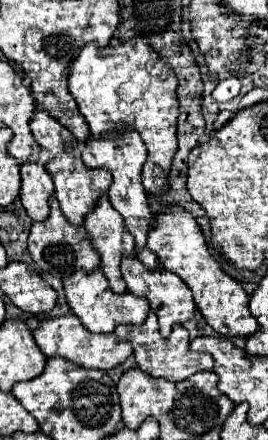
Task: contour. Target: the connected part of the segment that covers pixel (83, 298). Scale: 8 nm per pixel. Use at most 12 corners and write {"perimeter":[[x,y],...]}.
{"perimeter":[[100,269],[66,277],[72,313],[92,333],[142,325],[144,297],[112,293]]}

